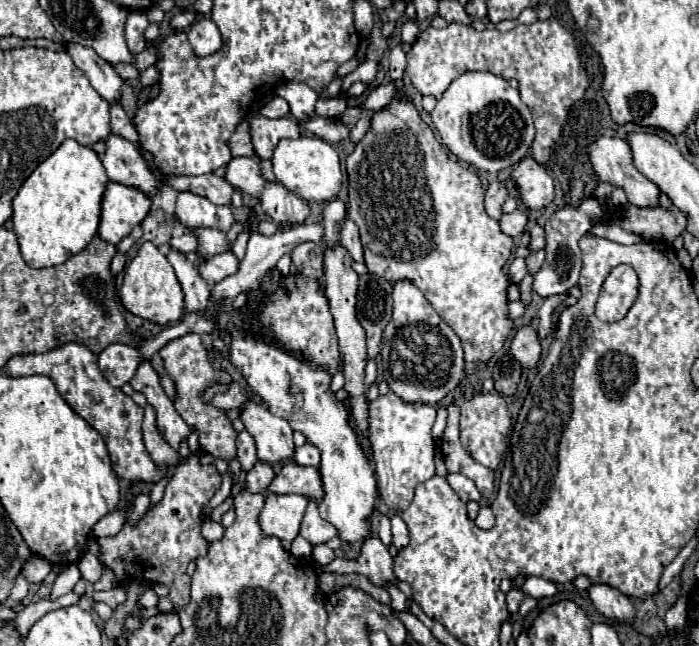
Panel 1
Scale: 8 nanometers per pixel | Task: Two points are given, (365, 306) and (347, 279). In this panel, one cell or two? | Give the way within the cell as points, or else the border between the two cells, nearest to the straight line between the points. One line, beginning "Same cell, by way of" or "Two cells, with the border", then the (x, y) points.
Two cells, with the border (360, 275), (358, 280), (358, 291), (356, 294), (356, 316), (366, 333), (367, 361)

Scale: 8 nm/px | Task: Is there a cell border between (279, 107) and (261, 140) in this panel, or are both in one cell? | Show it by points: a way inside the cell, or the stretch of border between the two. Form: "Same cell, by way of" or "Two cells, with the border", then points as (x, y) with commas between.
Two cells, with the border (258, 109), (260, 111), (260, 114), (262, 116), (266, 116), (266, 118), (276, 119), (286, 117)

